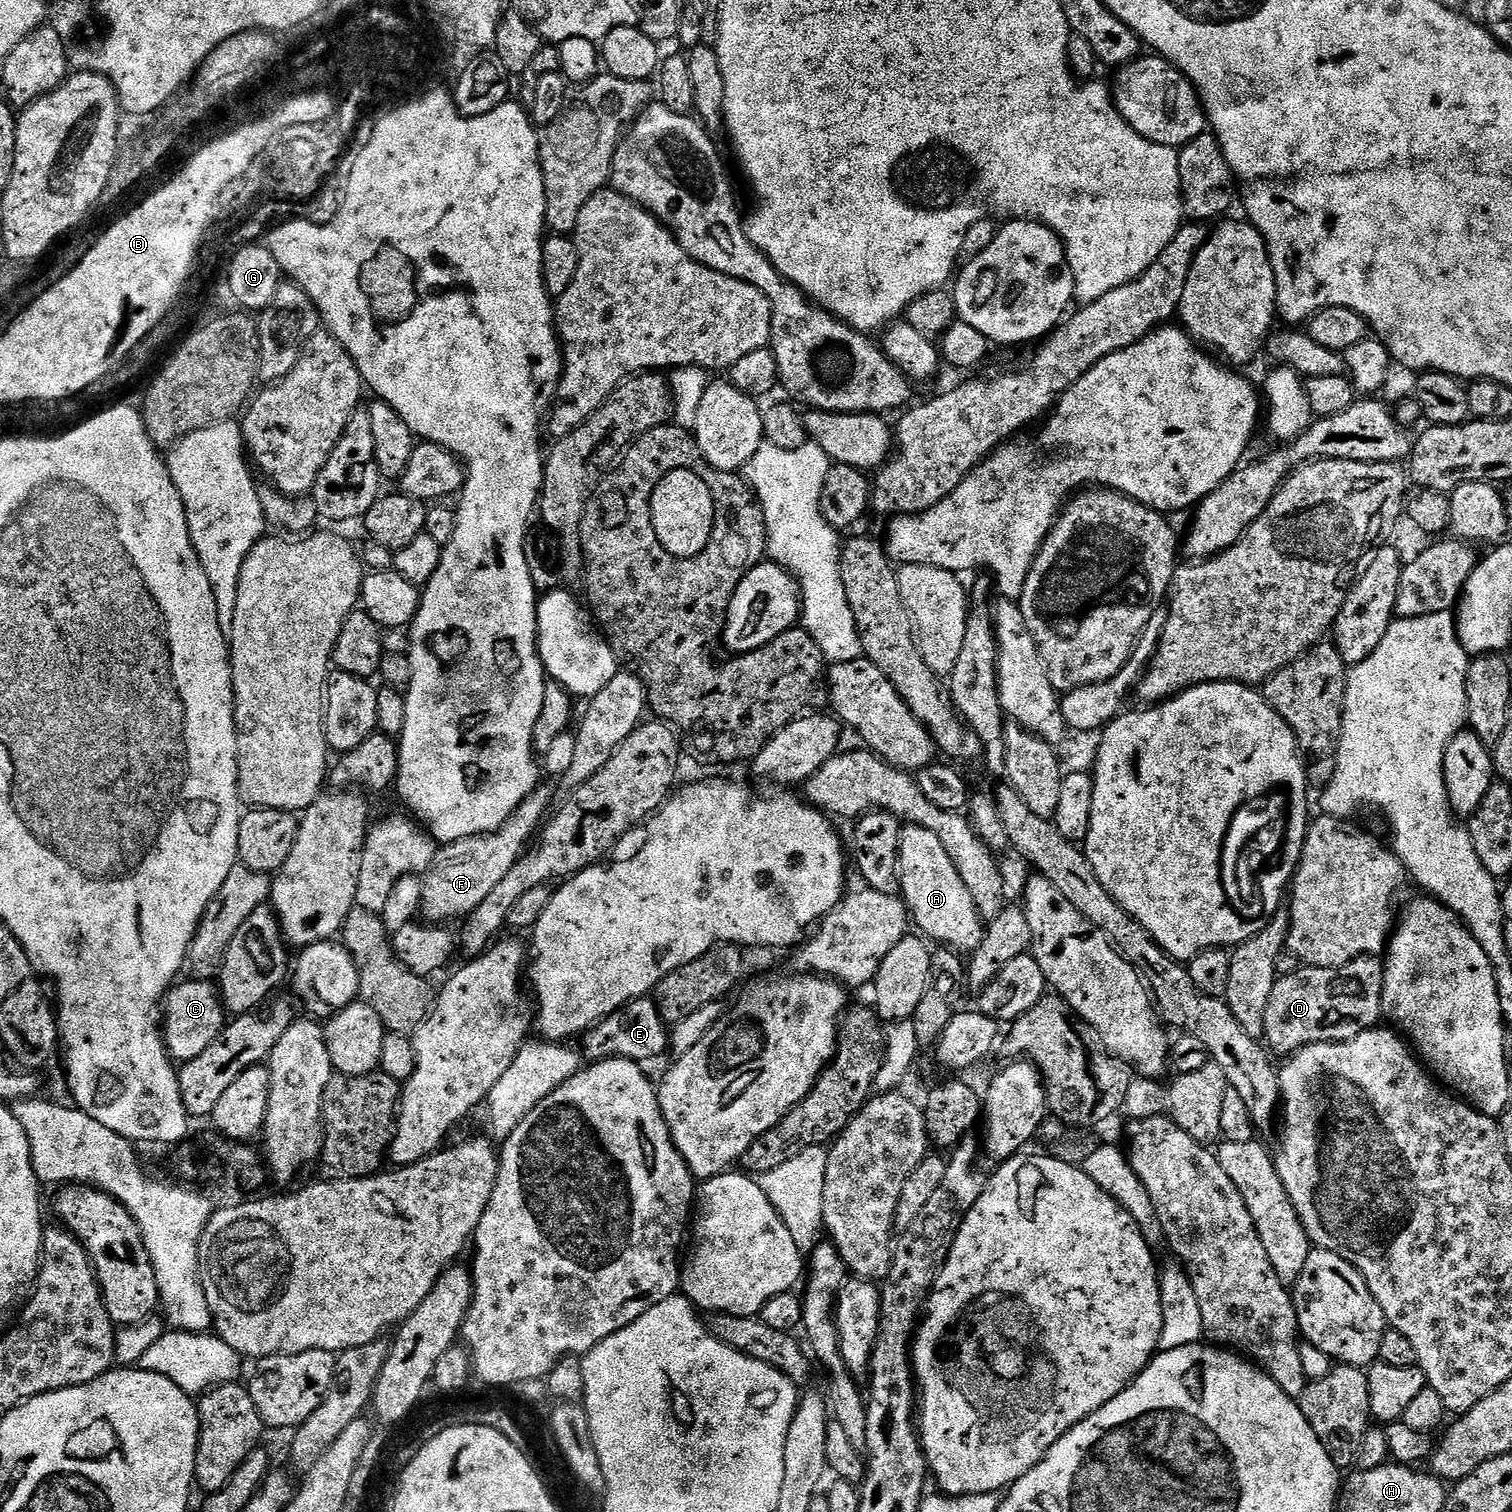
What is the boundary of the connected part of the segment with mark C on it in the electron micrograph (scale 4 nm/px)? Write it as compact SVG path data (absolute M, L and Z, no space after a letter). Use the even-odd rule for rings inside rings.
M188 978L188 981L177 983L169 991L162 1004L162 1035L164 1037L164 1047L167 1048L169 1057L173 1061L183 1062L193 1060L202 1054L218 1038L218 1034L226 1027L226 1009L222 1003L222 997L217 985L211 980L197 980Z

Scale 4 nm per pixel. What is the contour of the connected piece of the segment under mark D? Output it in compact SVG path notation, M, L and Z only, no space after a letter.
M1360 956L1341 968L1301 966L1294 974L1279 977L1274 994L1270 994L1270 1006L1266 1008L1263 1039L1267 1047L1277 1057L1287 1058L1311 1044L1341 1044L1377 1027L1382 1020L1385 967L1385 961L1380 956Z

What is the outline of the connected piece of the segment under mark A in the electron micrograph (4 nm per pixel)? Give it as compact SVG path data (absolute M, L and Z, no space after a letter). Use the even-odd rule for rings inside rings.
M905 827L900 833L900 892L902 899L908 906L911 919L921 928L929 941L935 942L940 946L947 946L953 952L961 954L971 954L984 938L985 921L976 909L974 898L970 890L966 890L966 882L958 874L950 854L946 854L946 846L938 842L938 834L930 834L930 830L925 828Z

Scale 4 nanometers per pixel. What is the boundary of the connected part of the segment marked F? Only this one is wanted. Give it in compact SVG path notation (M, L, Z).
M538 786L498 831L462 838L439 849L432 868L422 880L424 890L420 911L429 925L444 926L452 922L448 920L471 916L474 909L482 906L482 902L486 902L486 898L494 894L494 886L498 886L498 882L502 882L502 878L506 878L506 874L514 870L549 815L552 792L544 787Z

